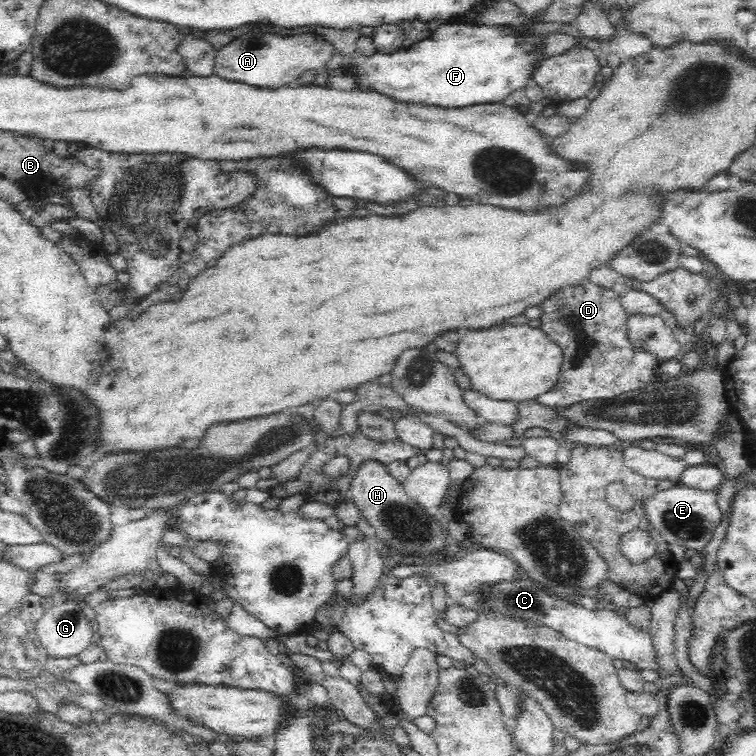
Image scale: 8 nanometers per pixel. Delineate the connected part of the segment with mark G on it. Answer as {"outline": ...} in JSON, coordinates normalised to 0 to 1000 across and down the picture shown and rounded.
{"outline":[[[77,795],[71,802],[58,808],[46,825],[46,835],[50,839],[49,849],[60,857],[63,868],[94,869],[106,865],[122,851],[126,829],[124,823],[106,808],[103,798]]]}

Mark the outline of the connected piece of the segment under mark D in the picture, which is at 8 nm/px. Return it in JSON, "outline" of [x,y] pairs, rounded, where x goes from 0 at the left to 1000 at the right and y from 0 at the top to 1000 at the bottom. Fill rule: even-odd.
{"outline":[[[776,370],[765,378],[746,380],[728,397],[720,397],[714,405],[720,407],[714,426],[716,435],[730,447],[743,467],[746,481],[741,492],[741,503],[726,519],[712,524],[712,532],[734,544],[743,544],[765,532],[798,529],[820,525],[823,521],[852,515],[866,497],[866,487],[873,481],[865,471],[841,466],[829,446],[831,414],[820,399],[821,390]]]}

